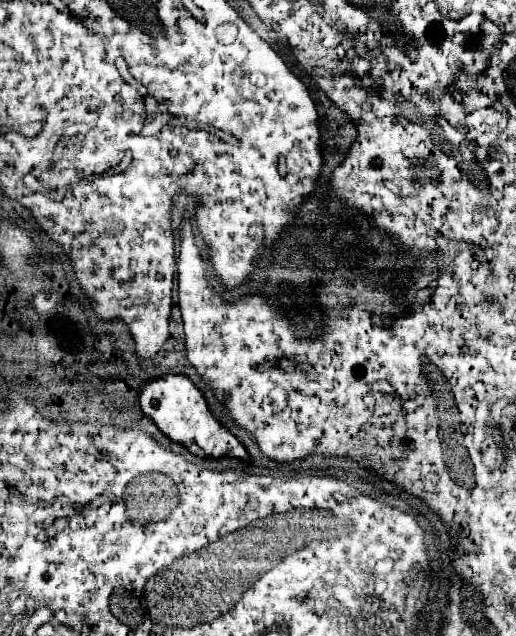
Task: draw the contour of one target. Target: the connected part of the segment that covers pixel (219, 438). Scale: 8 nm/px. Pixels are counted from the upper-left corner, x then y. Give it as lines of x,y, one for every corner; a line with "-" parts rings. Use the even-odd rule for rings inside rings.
164,376
160,380
144,384
140,392
140,406
142,406
142,412
158,426
158,430
166,438
186,446
190,454
198,458
210,458
210,456
224,458
226,456
226,458
238,458
244,464
250,464
250,458
244,446
234,438
234,434
230,434
224,426
218,424
202,392
186,376

